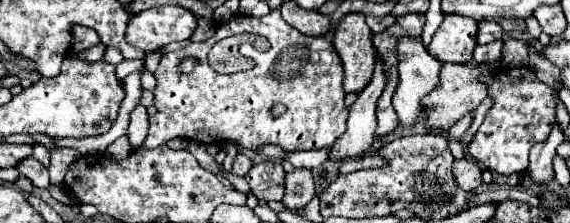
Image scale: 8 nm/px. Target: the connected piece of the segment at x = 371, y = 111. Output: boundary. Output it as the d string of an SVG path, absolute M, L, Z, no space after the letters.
M377 59L375 63L375 75L369 81L369 85L357 95L357 101L349 109L349 121L347 121L347 131L339 141L329 151L329 161L333 163L343 163L351 157L361 157L365 155L375 141L375 129L377 129L377 119L375 119L375 105L377 99L383 93L385 87L385 75L383 75L383 65Z

